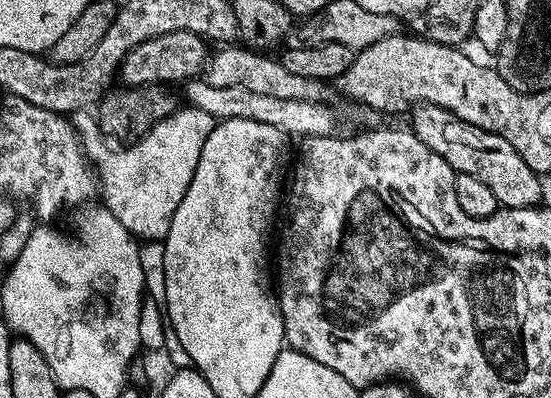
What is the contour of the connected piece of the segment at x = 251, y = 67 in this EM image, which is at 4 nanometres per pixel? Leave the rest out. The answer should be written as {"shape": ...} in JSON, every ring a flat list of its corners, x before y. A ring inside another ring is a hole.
{"shape":[[225,45,214,50,203,77,211,85,219,85,221,89,231,87,252,89,254,93,263,93,267,97,279,97,287,101,324,103,330,98,328,96,330,84,326,80,298,77,296,73,283,69,280,58,269,53,254,51,244,45]]}

